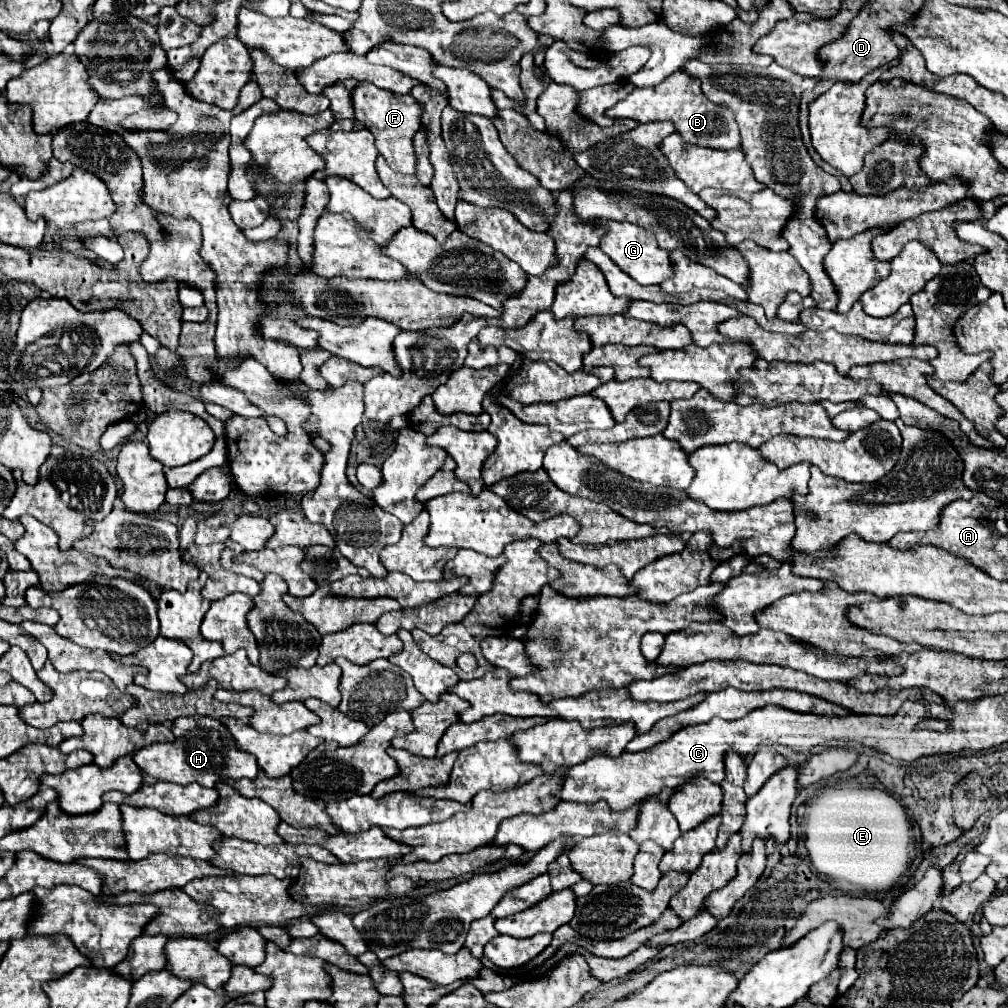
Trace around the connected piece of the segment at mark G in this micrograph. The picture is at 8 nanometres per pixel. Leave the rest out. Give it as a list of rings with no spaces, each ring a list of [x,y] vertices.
[[[602,221],[606,227],[606,235],[600,241],[600,249],[634,281],[640,285],[656,285],[662,283],[664,279],[672,277],[672,263],[666,251],[658,249],[652,233],[646,233],[646,229],[632,225],[632,223],[620,223],[620,221]]]

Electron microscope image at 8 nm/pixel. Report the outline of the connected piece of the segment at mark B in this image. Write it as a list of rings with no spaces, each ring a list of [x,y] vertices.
[[[676,71],[666,77],[662,83],[646,89],[634,89],[624,101],[606,111],[608,117],[614,119],[634,119],[638,123],[654,123],[654,121],[670,121],[676,127],[676,133],[692,145],[710,147],[730,151],[738,147],[740,135],[734,115],[726,107],[718,107],[706,97],[702,97],[700,81],[692,81],[684,71]]]

